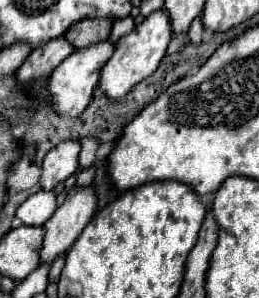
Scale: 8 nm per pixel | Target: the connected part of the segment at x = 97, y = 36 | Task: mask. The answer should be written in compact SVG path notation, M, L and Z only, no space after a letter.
M97 18L97 20L87 20L87 22L77 22L77 26L71 26L65 32L65 38L73 44L73 48L87 48L91 44L103 42L109 38L109 30L111 30L113 22L105 22L105 18Z

